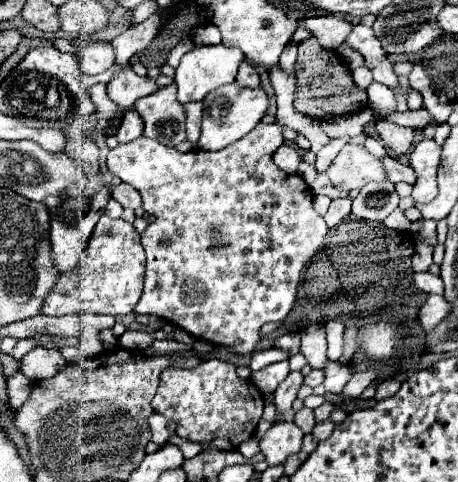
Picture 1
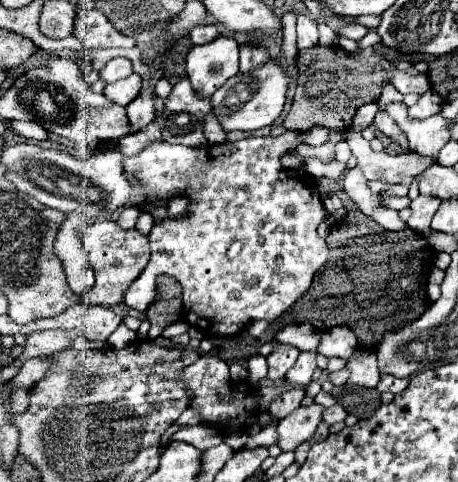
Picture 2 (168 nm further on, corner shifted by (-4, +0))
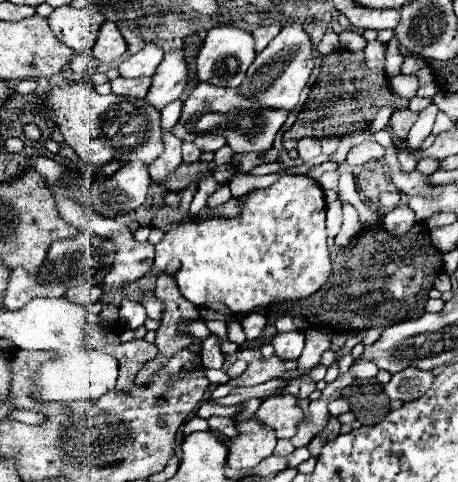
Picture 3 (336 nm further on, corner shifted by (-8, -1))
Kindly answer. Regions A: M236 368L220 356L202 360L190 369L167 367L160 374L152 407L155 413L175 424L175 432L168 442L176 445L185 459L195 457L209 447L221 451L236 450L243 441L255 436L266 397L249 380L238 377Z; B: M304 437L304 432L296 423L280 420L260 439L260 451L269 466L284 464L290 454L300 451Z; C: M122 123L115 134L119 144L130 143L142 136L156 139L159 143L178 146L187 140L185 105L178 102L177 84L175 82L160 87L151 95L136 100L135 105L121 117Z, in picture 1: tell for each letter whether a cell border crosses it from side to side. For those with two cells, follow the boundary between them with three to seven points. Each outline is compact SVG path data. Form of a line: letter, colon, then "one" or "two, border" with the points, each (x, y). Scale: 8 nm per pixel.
A: two, border (174, 432), (186, 439), (197, 442), (203, 448)
B: one
C: two, border (133, 108), (143, 121), (143, 134)

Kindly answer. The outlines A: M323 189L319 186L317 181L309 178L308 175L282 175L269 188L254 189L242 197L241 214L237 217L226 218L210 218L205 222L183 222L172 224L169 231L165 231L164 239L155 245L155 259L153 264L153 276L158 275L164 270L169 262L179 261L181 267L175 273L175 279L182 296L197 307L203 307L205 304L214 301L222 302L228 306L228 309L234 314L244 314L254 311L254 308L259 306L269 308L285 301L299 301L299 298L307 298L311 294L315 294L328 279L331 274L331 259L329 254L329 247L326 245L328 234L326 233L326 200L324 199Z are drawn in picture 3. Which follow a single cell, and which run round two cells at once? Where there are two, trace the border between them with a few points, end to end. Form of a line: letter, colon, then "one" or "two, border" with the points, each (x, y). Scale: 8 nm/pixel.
A: one

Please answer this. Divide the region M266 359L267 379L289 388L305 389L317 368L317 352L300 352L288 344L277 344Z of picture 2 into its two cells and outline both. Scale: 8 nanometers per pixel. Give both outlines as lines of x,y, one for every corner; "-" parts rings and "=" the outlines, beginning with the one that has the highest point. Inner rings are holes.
277,344
266,359
268,360
267,379
272,382
284,383
286,373
294,367
298,360
300,351
296,347
288,344
=
301,352
294,367
286,373
284,385
289,388
305,389
317,368
317,352

